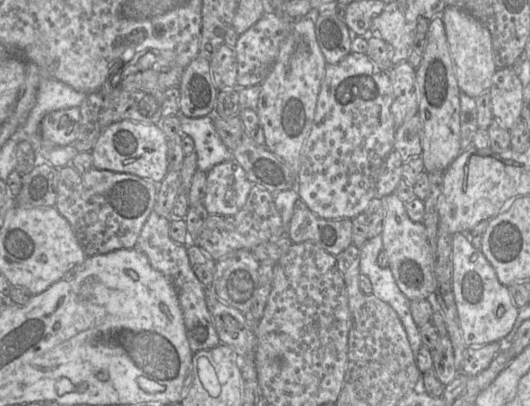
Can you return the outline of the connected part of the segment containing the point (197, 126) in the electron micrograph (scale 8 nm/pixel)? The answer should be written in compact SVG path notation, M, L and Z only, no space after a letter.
M181 113L175 116L180 119L182 132L194 141L198 170L207 174L215 165L233 159L216 132L212 116L190 118Z

